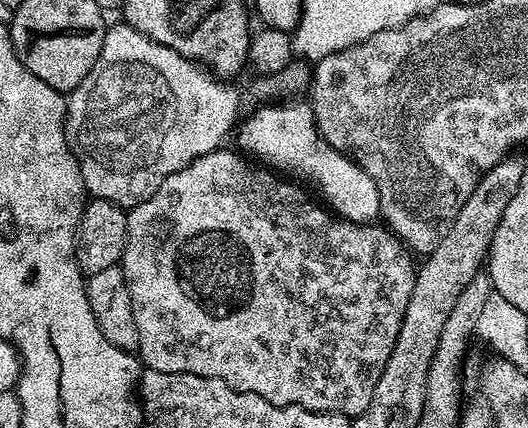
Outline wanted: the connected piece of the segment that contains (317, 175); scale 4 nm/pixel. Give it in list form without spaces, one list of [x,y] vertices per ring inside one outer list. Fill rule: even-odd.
[[[291,97],[286,101],[268,101],[256,106],[256,111],[244,123],[242,120],[238,124],[238,150],[276,173],[282,173],[308,188],[316,187],[323,194],[322,202],[340,218],[354,223],[374,224],[381,212],[373,177],[369,177],[369,173],[358,167],[349,156],[342,155],[323,140],[315,124],[310,102],[303,100],[302,103],[301,100]]]

